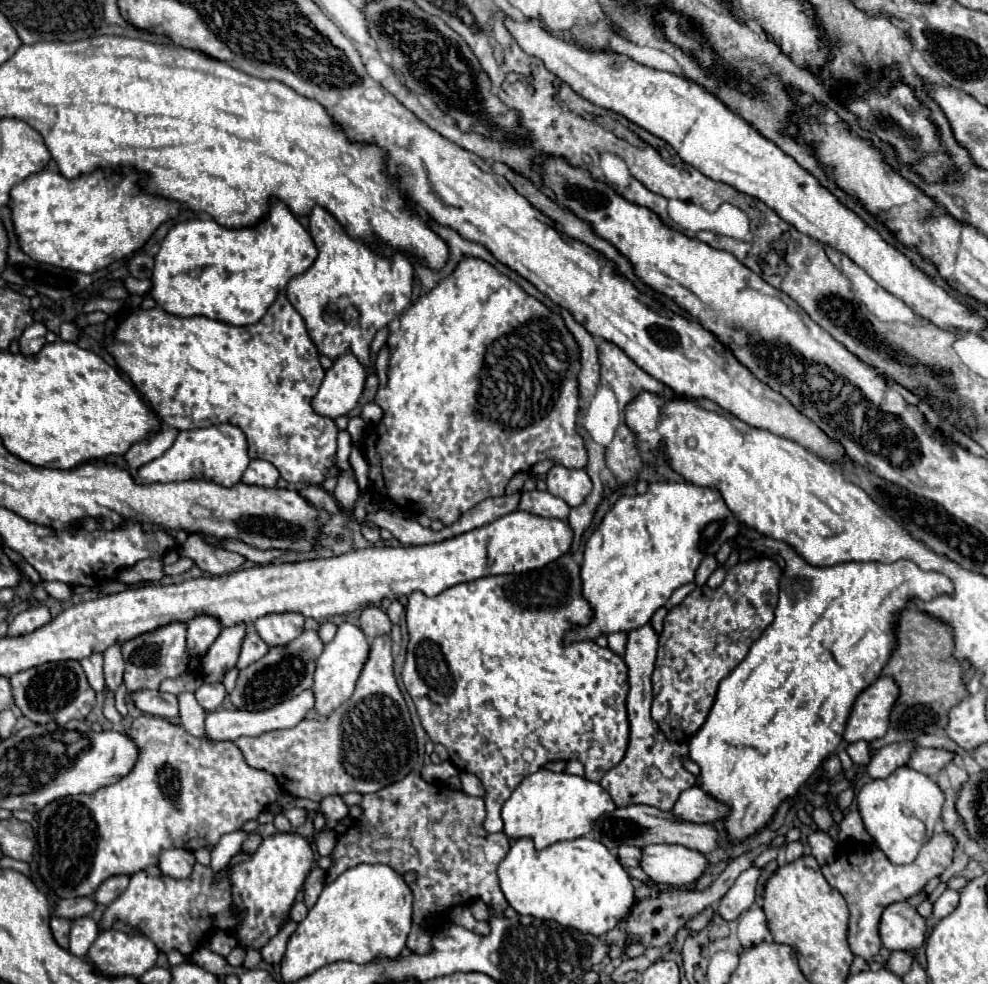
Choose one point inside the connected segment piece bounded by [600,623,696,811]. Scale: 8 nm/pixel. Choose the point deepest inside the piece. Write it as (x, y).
(651, 773)

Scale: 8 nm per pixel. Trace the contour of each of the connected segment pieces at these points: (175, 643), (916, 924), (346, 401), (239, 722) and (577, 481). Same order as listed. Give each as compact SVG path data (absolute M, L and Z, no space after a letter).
M172 621L150 633L142 633L142 635L126 641L122 645L122 655L126 661L124 683L128 687L128 693L134 693L136 689L158 689L164 679L174 679L186 671L200 677L200 657L188 655L186 623L182 623L182 621Z
M892 903L882 913L880 937L890 951L916 951L926 939L926 919L908 903Z
M350 351L336 357L312 401L316 413L332 419L338 415L348 415L356 407L364 391L364 383L366 371Z
M306 689L300 695L286 699L270 709L262 709L262 711L246 711L246 709L220 709L220 711L212 711L206 715L204 721L204 731L206 731L206 739L210 741L236 741L242 735L250 735L250 737L258 737L262 733L268 731L278 731L278 729L292 729L296 727L306 715L308 711L314 709L314 691Z
M554 465L548 471L546 483L548 493L564 499L570 507L578 507L592 491L592 481L586 469L566 469L562 465Z

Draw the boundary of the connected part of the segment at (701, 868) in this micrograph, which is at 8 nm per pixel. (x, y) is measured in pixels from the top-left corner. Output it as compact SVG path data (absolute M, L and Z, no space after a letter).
M648 845L640 867L658 885L690 887L708 867L704 853L682 845Z

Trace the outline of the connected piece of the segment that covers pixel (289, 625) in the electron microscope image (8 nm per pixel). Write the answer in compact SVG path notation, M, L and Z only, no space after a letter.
M270 613L256 619L254 627L270 647L276 647L294 641L302 633L304 621L300 613Z

